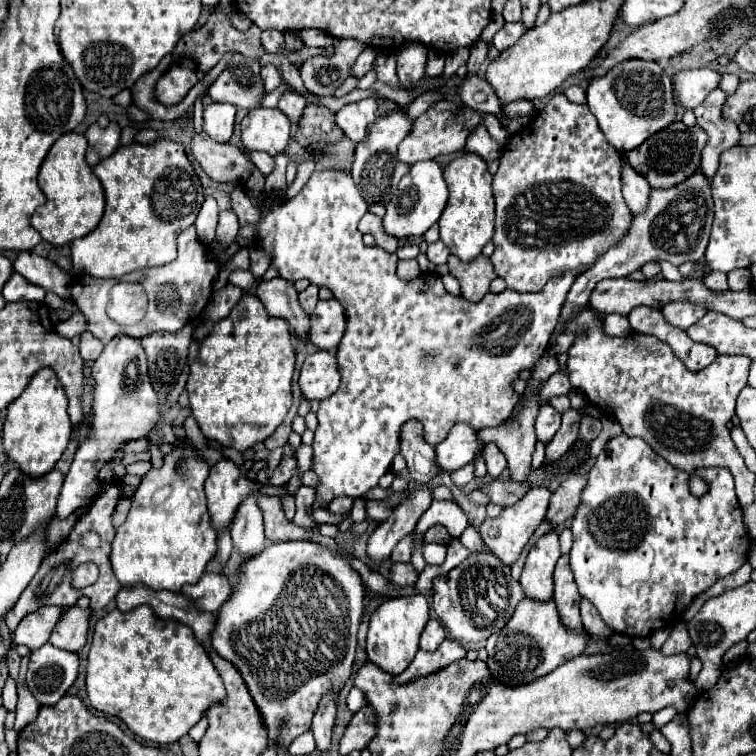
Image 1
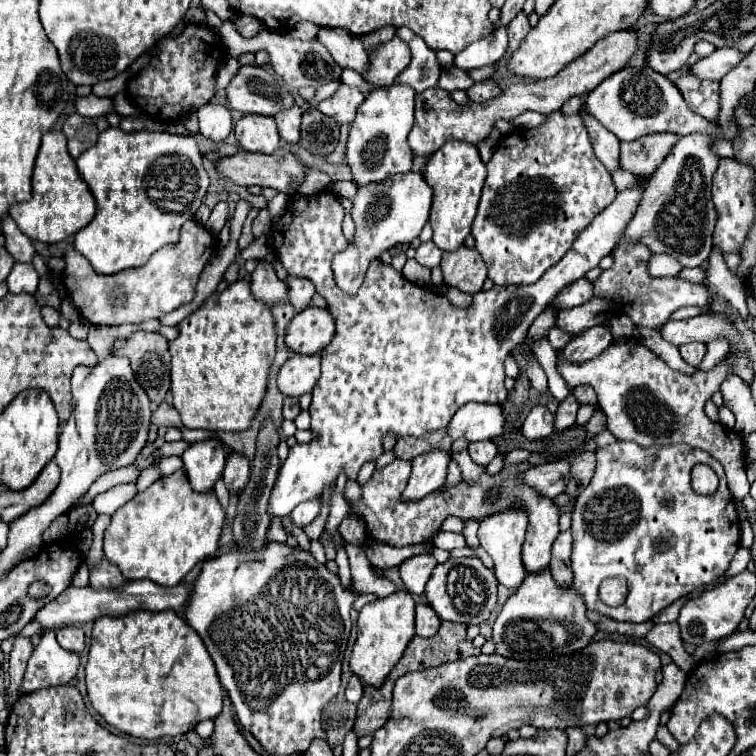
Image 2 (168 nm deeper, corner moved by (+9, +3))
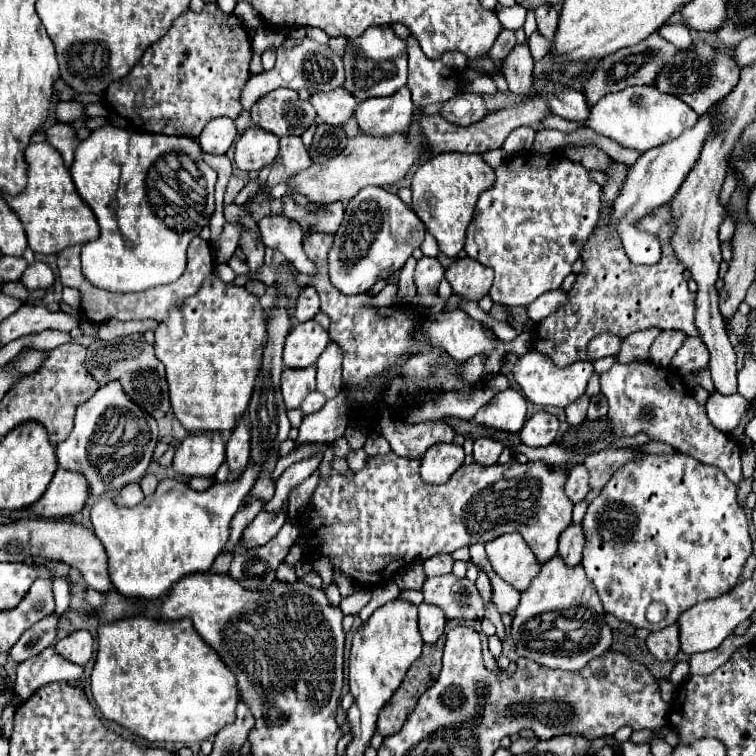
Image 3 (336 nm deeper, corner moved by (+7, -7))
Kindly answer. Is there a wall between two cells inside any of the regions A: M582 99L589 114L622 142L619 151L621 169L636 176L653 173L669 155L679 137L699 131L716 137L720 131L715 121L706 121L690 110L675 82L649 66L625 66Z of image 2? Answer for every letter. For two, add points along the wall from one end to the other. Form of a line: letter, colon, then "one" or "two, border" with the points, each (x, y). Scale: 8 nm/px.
A: two, border (678, 137), (674, 133), (663, 131), (642, 135), (631, 141), (622, 142)

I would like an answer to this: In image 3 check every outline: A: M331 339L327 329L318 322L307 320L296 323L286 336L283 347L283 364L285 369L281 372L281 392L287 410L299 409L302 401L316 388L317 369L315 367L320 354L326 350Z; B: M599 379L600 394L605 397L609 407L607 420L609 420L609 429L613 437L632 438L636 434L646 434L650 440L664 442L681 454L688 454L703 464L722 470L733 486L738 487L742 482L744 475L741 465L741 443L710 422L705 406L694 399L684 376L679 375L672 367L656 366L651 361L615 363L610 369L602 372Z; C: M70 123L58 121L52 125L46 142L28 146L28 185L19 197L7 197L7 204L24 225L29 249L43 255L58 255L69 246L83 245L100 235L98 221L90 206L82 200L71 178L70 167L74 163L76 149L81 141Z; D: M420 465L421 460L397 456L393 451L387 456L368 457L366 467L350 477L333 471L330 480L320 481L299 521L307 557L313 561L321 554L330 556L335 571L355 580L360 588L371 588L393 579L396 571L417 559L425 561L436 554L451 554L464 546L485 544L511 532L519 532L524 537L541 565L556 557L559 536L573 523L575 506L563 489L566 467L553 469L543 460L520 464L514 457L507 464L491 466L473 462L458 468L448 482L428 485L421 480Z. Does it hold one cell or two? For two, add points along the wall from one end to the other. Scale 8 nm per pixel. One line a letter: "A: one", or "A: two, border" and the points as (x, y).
A: two, border (314, 365), (299, 367), (285, 367)
B: one
C: two, border (46, 141), (59, 153), (63, 163), (69, 168)
D: one

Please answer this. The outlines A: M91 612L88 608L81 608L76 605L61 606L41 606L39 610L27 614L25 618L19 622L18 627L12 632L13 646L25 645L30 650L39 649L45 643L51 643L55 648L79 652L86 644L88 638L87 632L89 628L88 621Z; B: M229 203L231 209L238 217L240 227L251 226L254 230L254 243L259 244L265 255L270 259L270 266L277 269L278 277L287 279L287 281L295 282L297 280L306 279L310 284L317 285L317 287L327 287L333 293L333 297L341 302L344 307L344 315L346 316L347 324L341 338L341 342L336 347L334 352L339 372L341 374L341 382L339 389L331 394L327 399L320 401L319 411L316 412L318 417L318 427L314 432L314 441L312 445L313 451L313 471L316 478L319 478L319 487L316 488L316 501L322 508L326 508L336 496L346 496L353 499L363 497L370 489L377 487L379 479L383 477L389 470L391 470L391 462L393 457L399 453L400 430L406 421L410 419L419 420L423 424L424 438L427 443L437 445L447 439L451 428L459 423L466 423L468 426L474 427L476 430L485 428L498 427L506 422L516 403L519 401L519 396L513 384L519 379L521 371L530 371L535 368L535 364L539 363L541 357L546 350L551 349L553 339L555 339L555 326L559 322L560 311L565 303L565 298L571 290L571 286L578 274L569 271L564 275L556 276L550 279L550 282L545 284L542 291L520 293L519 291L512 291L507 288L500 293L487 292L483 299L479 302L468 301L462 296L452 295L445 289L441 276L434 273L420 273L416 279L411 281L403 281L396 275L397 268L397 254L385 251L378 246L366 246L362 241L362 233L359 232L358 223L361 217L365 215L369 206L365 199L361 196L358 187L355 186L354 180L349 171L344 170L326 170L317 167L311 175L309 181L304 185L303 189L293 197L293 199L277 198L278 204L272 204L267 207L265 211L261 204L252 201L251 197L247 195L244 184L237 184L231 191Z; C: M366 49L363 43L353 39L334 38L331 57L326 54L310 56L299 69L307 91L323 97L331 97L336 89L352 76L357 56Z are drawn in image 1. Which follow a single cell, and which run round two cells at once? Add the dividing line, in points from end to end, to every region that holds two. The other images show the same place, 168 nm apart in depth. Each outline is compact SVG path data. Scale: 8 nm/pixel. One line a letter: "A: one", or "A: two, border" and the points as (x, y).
A: two, border (64, 608), (50, 631), (48, 641)
B: one
C: one

